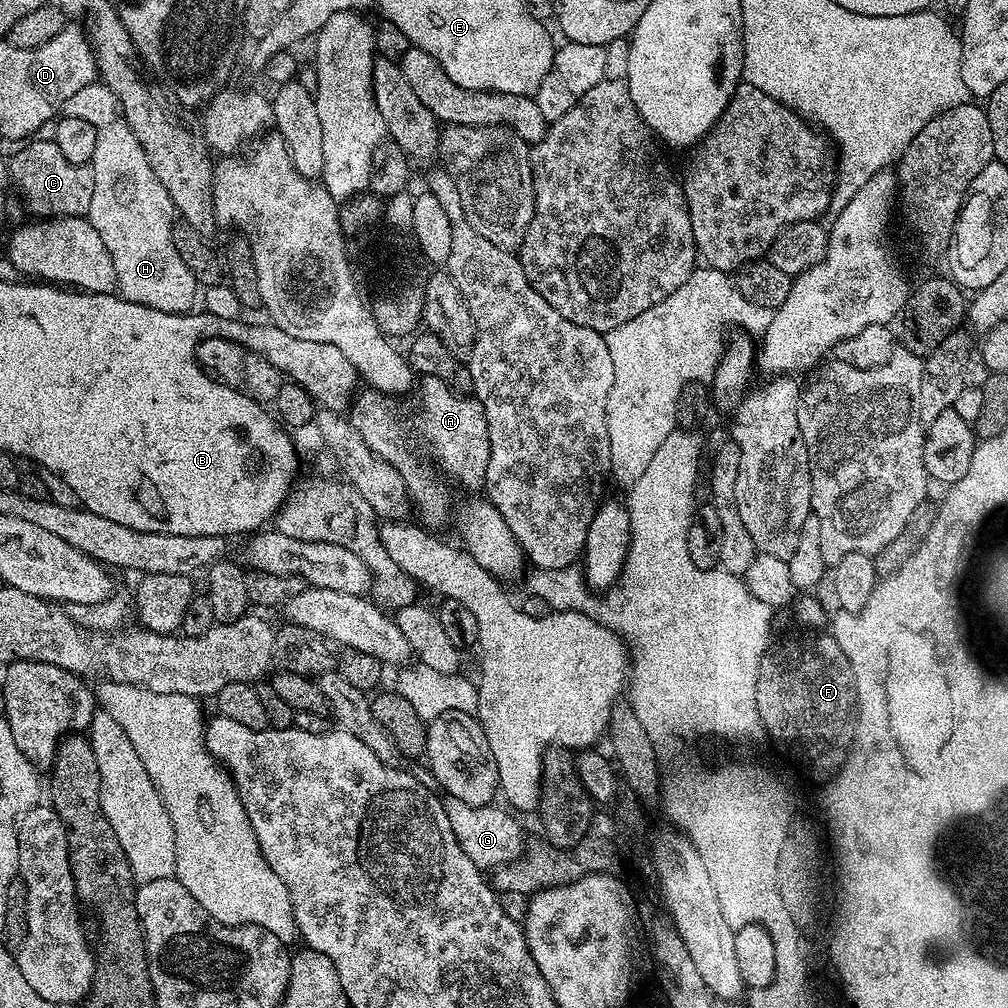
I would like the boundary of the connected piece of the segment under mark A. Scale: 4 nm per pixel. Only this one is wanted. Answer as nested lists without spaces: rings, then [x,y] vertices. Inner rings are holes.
[[[425,376],[419,384],[424,436],[441,470],[453,476],[464,488],[483,489],[486,466],[490,462],[490,432],[486,426],[484,407],[478,403],[475,395],[460,395],[442,378]]]

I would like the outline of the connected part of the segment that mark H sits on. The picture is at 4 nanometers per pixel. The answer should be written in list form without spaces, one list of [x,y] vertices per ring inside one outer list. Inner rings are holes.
[[[123,119],[98,128],[97,145],[94,146],[94,158],[90,167],[94,174],[94,191],[86,218],[92,223],[94,230],[98,230],[98,238],[102,238],[102,246],[106,246],[114,262],[119,295],[130,302],[150,306],[154,310],[191,313],[192,303],[195,300],[197,303],[198,300],[198,285],[194,274],[186,270],[186,262],[178,258],[178,250],[174,250],[172,225],[178,220],[176,207],[174,202],[170,202],[170,194],[166,194],[166,186],[162,186],[162,182],[155,177],[154,170],[146,159],[145,151]]]

